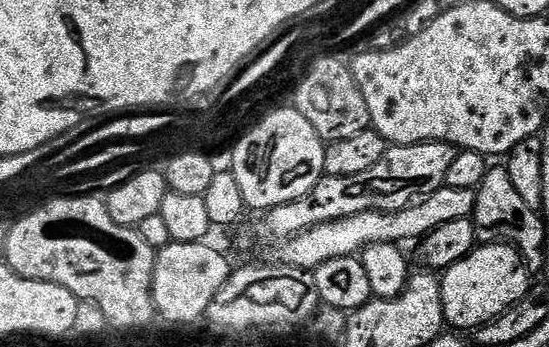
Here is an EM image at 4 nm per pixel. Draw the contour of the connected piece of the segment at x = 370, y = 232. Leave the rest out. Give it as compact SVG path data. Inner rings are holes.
M443 187L435 191L424 201L416 205L409 205L406 209L400 209L394 213L360 213L344 217L339 221L332 221L327 225L317 225L314 229L308 229L300 233L291 242L293 248L292 264L298 269L317 269L323 263L327 263L336 257L352 257L360 254L366 245L378 245L379 243L406 243L416 242L425 238L428 233L443 227L443 223L452 223L455 219L473 216L476 192L471 189L450 189Z

